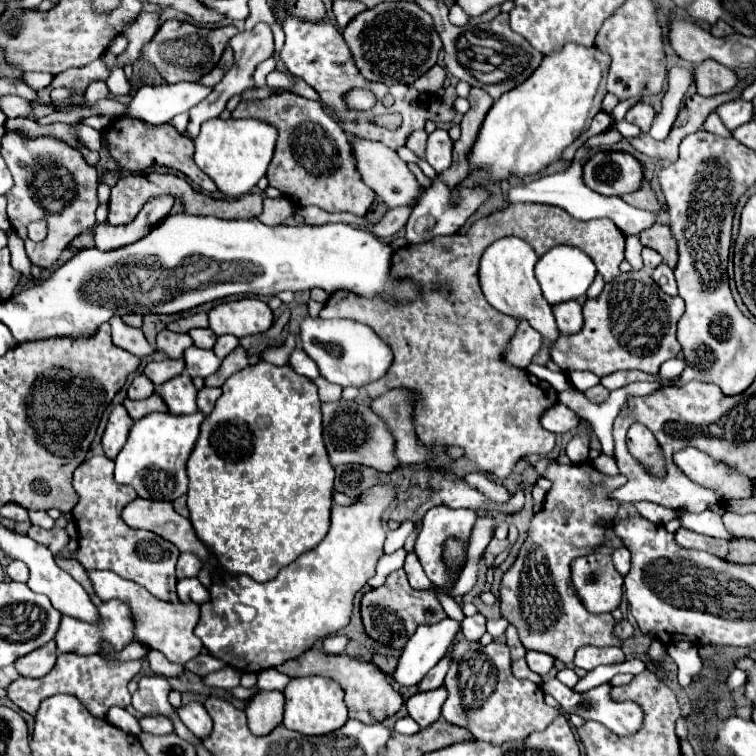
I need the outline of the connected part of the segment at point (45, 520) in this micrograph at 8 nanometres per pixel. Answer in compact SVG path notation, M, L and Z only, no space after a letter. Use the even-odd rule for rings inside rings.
M42 510L30 512L30 522L36 524L36 526L40 526L40 528L52 528L54 526L54 520L46 512L42 512Z

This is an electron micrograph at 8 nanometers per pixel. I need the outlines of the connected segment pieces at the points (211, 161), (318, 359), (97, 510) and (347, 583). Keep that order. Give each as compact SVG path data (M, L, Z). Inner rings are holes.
M212 118L202 124L202 130L194 142L194 162L200 166L200 170L214 180L214 184L224 196L240 198L248 194L256 186L256 182L266 174L276 144L276 130L260 120Z
M306 316L300 324L300 338L304 352L318 364L320 374L338 386L366 386L384 376L392 364L390 348L372 332L372 328L354 320L324 320Z
M94 456L74 470L72 486L78 494L78 504L72 508L72 518L78 528L78 550L64 550L58 556L80 562L90 570L112 570L118 576L144 586L152 596L178 602L176 596L176 574L174 566L178 560L178 550L172 542L148 532L132 530L122 520L122 510L136 498L132 486L122 486L114 480L114 462L106 456Z
M380 484L380 486L374 486L374 488L366 490L364 494L360 494L358 500L356 500L354 504L350 504L350 506L338 506L338 504L334 504L334 506L332 506L332 526L330 526L326 538L324 538L316 548L304 552L304 554L298 556L292 564L288 564L286 568L282 568L282 570L278 572L278 576L276 576L274 580L270 580L270 582L262 582L262 584L260 584L260 582L252 580L250 576L232 576L232 574L226 574L226 572L220 570L220 574L222 574L222 582L214 582L214 584L210 586L210 602L200 606L200 622L198 622L196 630L194 630L196 636L198 636L198 638L204 642L204 646L212 652L212 656L224 660L226 664L230 664L230 666L234 666L234 668L238 668L238 670L244 670L244 672L260 672L260 670L266 670L266 668L274 668L276 664L282 664L282 660L290 660L290 658L300 656L300 652L306 652L316 640L322 640L322 638L326 638L326 636L330 636L330 634L342 630L342 628L350 622L354 594L356 594L356 592L368 582L368 578L374 576L374 572L376 572L376 564L378 564L378 560L384 556L386 528L384 528L384 524L382 524L382 514L390 508L390 504L392 504L394 500L396 500L396 488L394 488L392 484ZM236 604L246 604L246 606L256 608L256 618L254 618L252 622L242 622L240 616L238 616L238 612L234 610Z

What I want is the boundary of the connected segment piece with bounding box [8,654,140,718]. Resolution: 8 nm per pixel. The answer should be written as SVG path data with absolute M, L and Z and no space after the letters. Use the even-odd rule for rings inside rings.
M60 654L56 660L56 666L42 678L18 678L8 686L8 698L22 708L24 712L36 716L38 706L44 698L54 696L54 694L72 694L76 696L88 712L96 718L104 718L108 708L120 706L126 708L130 704L130 692L126 688L128 680L140 670L140 660L138 662L124 662L124 664L108 664L102 656L90 654L90 656L76 656L76 654Z

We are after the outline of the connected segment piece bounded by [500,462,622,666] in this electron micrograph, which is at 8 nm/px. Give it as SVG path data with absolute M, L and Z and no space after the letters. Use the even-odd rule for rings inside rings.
M586 462L570 466L550 464L544 476L552 482L552 488L544 498L542 510L528 524L516 562L502 576L500 612L502 618L516 626L526 650L550 654L568 666L580 646L620 646L620 640L612 636L616 624L612 614L590 614L576 596L570 584L570 562L604 546L606 530L620 508L620 502L610 498L610 492L620 488L622 478L620 474L608 476ZM524 568L526 578L522 578Z

